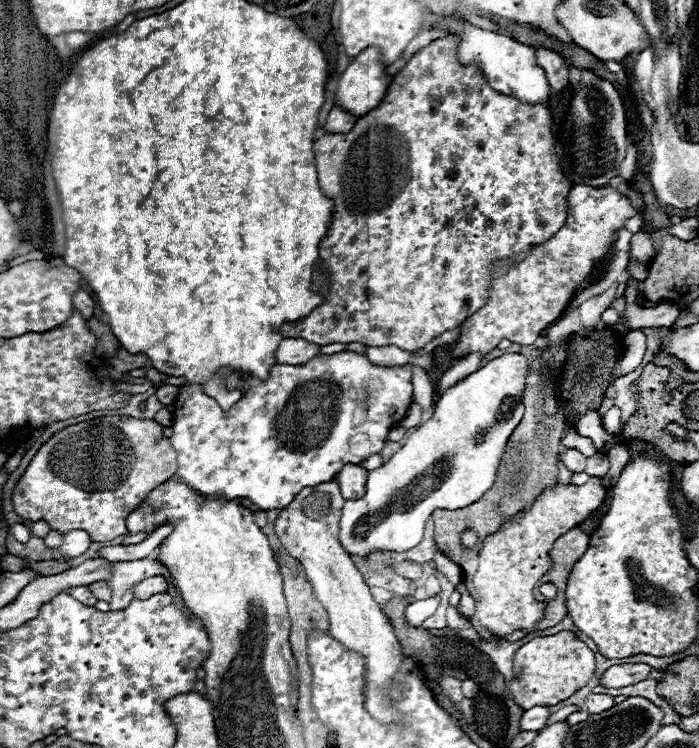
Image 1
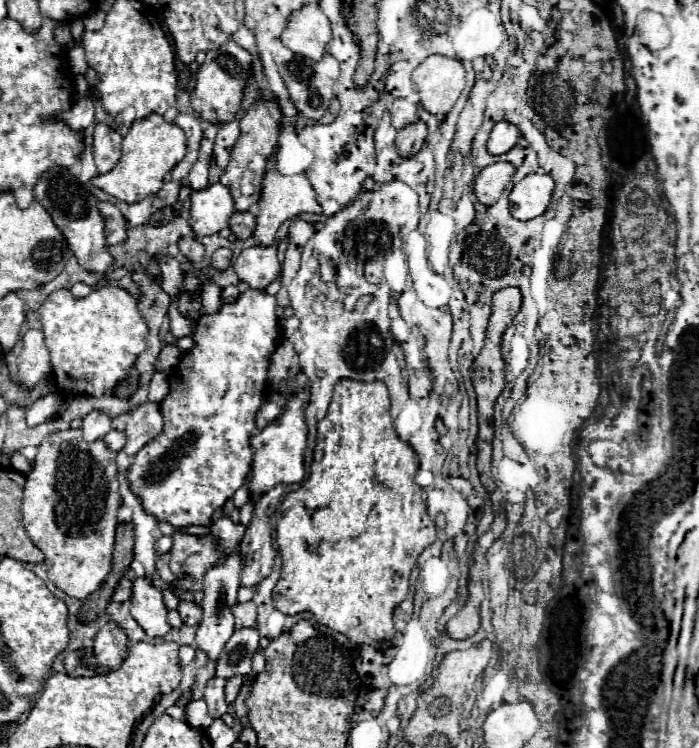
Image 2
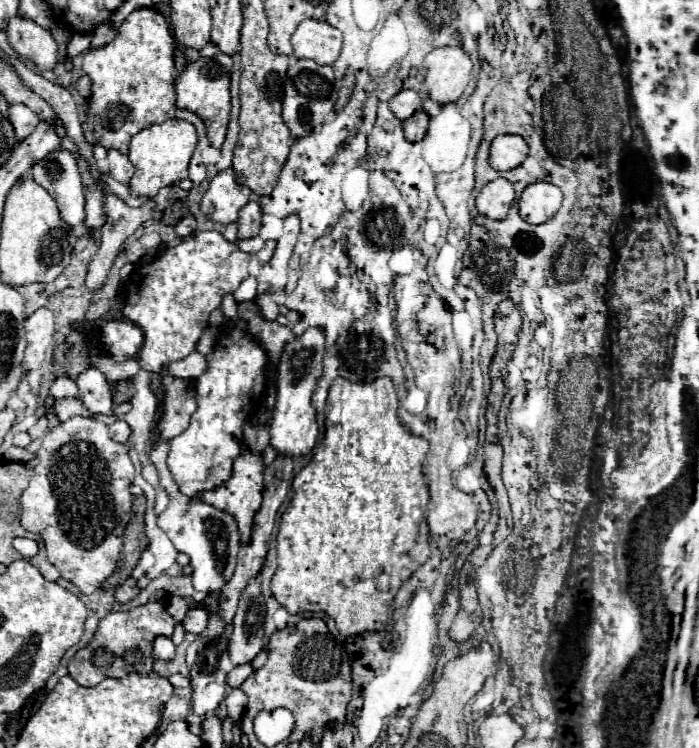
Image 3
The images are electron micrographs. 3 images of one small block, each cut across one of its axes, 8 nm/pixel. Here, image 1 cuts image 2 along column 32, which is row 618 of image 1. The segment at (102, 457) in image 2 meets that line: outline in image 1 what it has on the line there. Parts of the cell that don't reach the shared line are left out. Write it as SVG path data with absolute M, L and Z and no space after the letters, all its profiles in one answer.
M592 476L586 484L556 484L546 488L528 510L522 510L506 520L510 526L502 522L494 534L486 536L482 542L482 550L478 552L478 570L474 574L474 588L482 596L474 602L474 614L468 618L470 626L476 630L480 638L486 642L500 642L514 630L534 632L536 622L544 616L544 602L536 602L532 590L536 580L542 578L552 566L550 550L562 532L578 526L582 520L594 512L606 496L606 486L602 478Z

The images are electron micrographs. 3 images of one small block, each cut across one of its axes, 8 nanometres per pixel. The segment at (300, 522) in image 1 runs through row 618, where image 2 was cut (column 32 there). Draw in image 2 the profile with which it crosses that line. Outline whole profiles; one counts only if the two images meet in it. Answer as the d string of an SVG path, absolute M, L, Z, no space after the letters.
M28 330L22 342L22 352L16 358L20 386L34 388L42 378L50 374L50 354L44 344L42 330Z

